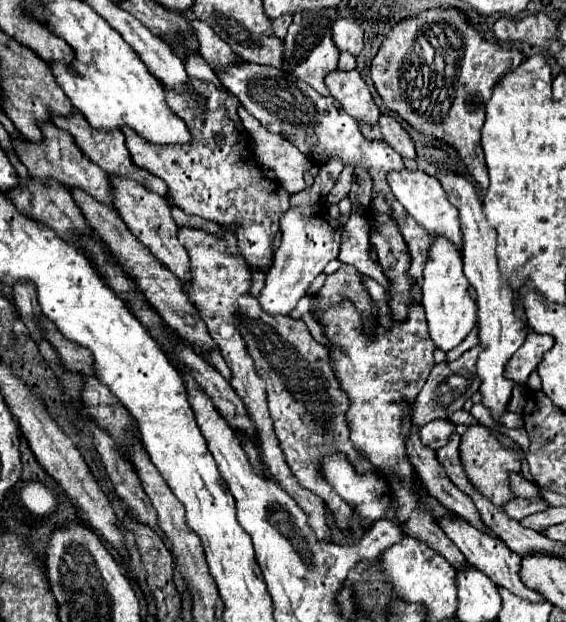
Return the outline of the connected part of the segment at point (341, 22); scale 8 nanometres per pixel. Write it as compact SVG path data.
M339 18L333 28L333 42L339 48L339 52L351 52L357 56L363 48L363 30L359 24L355 24L353 18Z

